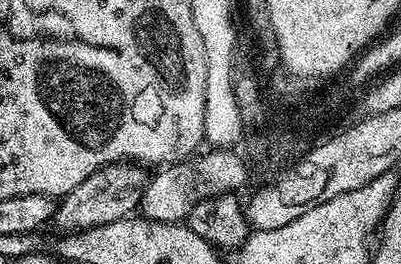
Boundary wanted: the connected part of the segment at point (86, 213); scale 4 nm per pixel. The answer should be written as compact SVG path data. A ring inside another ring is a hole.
M114 162L103 166L78 184L55 207L54 225L60 232L75 232L98 228L102 224L112 224L114 220L129 217L140 205L140 195L148 184L149 175L143 165L135 162Z

